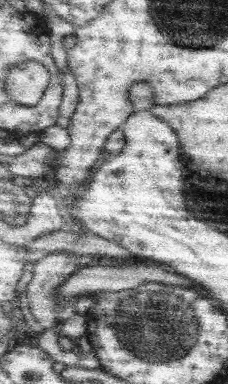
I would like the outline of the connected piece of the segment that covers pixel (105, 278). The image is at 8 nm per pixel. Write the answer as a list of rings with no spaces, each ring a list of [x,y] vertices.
[[[85,262],[69,280],[63,280],[65,284],[61,284],[59,288],[59,296],[57,296],[57,302],[77,302],[79,298],[87,296],[87,294],[101,294],[101,292],[127,292],[127,290],[133,290],[133,288],[139,288],[143,284],[153,284],[153,282],[163,282],[163,284],[175,284],[173,288],[185,288],[185,290],[193,290],[193,292],[205,292],[205,296],[209,294],[201,284],[197,284],[195,280],[189,280],[187,276],[175,272],[173,268],[167,268],[167,266],[147,266],[147,264],[127,264],[127,266],[103,266],[103,264],[95,264],[91,266],[93,262]]]

